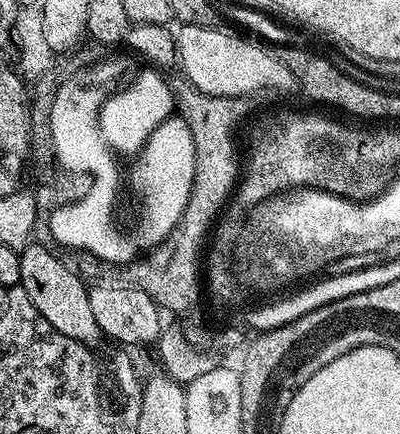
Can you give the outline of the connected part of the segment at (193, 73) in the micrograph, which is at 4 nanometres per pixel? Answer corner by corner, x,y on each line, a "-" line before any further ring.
184,24
178,25
175,30
175,62
179,67
181,65
180,73
188,82
195,84
195,88
199,88
199,92
207,92
211,96
227,96
228,98
235,98
238,100
244,99
244,94
253,94
256,90
285,90
288,86
294,85
293,77
289,69
277,59
276,53
272,49
266,48
264,45
258,44
256,46
253,42
248,42
245,38
240,38
237,34
232,34
229,30
217,30
216,25
211,26
186,26

